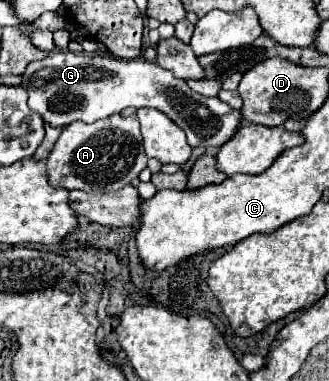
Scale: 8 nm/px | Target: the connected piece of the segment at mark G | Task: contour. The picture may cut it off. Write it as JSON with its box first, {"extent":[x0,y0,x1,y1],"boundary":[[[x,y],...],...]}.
{"extent":[22,52,242,148],"boundary":[[[50,52],[44,60],[32,62],[24,72],[22,86],[28,92],[28,104],[52,126],[68,126],[70,122],[96,122],[122,112],[128,106],[156,108],[178,124],[190,146],[220,148],[238,132],[242,124],[240,110],[230,108],[220,98],[206,98],[188,88],[182,78],[172,76],[156,62],[120,60],[110,56],[84,56],[72,52]]]}

